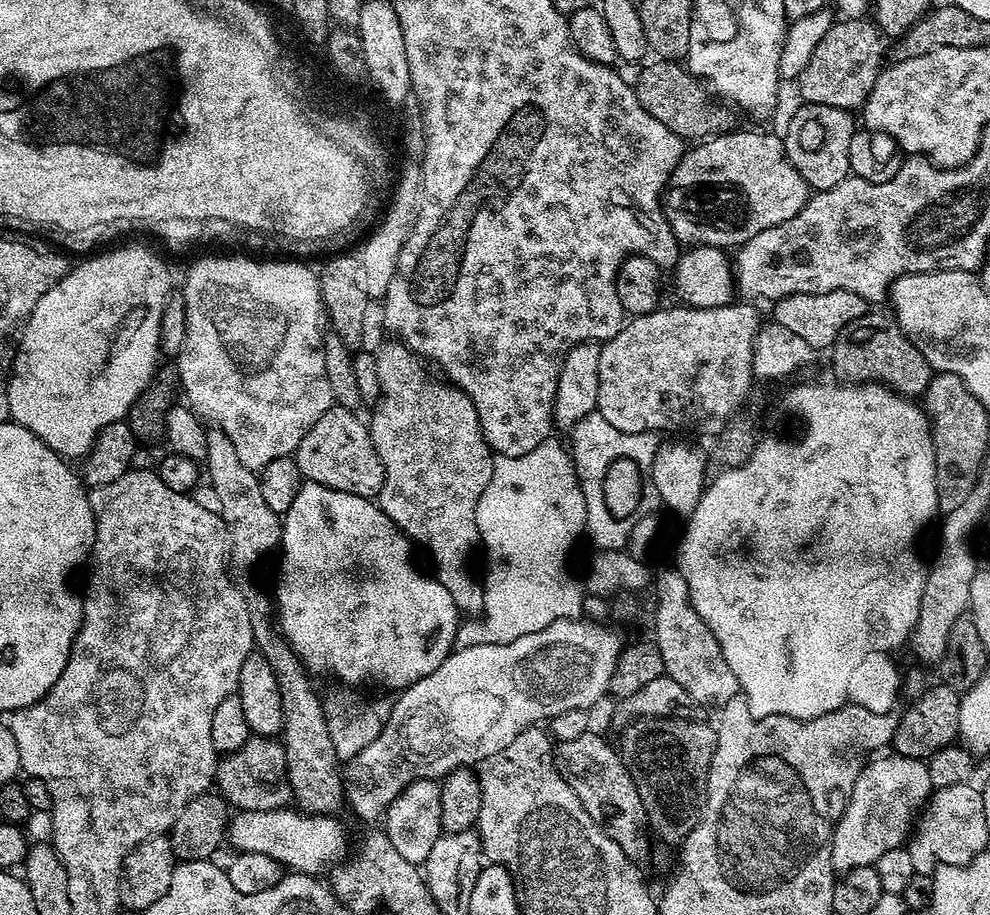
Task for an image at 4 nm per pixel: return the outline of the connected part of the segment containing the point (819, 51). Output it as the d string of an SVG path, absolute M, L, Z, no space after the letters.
M837 19L826 30L822 42L814 46L814 54L810 54L810 62L806 62L806 70L798 78L799 99L805 104L838 106L847 112L863 109L886 60L884 43L885 37L871 19Z

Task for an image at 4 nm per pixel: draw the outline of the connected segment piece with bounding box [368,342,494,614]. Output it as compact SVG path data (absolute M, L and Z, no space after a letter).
M392 343L396 344L384 344L376 352L376 380L384 391L384 405L380 412L373 414L368 424L374 450L385 470L378 503L405 536L417 545L420 543L432 555L436 563L435 579L450 590L461 613L480 614L484 611L484 585L464 567L468 564L472 547L477 547L480 538L476 521L478 498L482 498L482 490L486 490L486 482L492 477L494 453L484 440L478 410L471 398L451 382L428 380L425 361L407 344Z

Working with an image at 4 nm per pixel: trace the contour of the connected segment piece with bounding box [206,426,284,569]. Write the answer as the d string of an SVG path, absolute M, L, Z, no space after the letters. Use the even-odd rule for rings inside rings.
M215 426L208 428L206 476L222 501L219 513L228 531L231 567L252 568L267 552L275 553L280 547L280 535L284 529L281 513L270 510L262 495L259 475L253 469L242 466L238 453L234 451L234 442L230 442L224 431Z

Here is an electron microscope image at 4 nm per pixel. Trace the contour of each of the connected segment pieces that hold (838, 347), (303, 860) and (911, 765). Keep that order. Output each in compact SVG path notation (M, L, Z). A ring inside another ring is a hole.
M869 310L862 318L844 327L830 349L832 368L844 382L887 384L892 391L903 396L921 397L930 382L929 369L922 354L904 337L904 331L896 325L895 319L885 312Z
M292 806L274 809L272 812L237 811L229 819L226 840L237 851L266 854L285 869L319 877L329 871L333 862L345 855L344 832L336 825L336 819L332 814L309 814Z
M880 754L856 773L852 793L842 818L832 829L832 870L843 874L858 866L874 866L886 850L901 847L909 839L918 813L934 789L924 760L909 756Z

